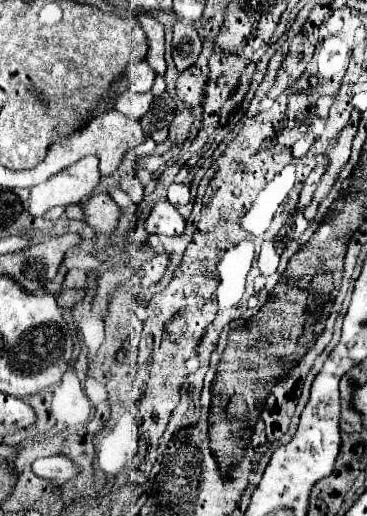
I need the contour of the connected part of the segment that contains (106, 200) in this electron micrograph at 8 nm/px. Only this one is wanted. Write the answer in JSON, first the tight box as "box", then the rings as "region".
{"box":[82,193,120,235],"region":[[[108,193],[92,195],[88,203],[82,205],[86,213],[86,221],[102,235],[114,233],[118,219],[120,219],[120,207],[114,203],[114,199]]]}

